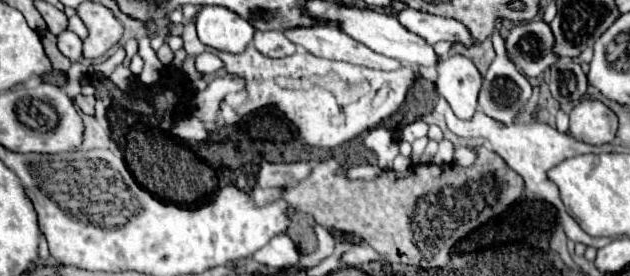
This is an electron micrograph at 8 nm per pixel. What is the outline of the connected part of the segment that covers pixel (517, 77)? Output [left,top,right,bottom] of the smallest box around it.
[479,18,531,124]

